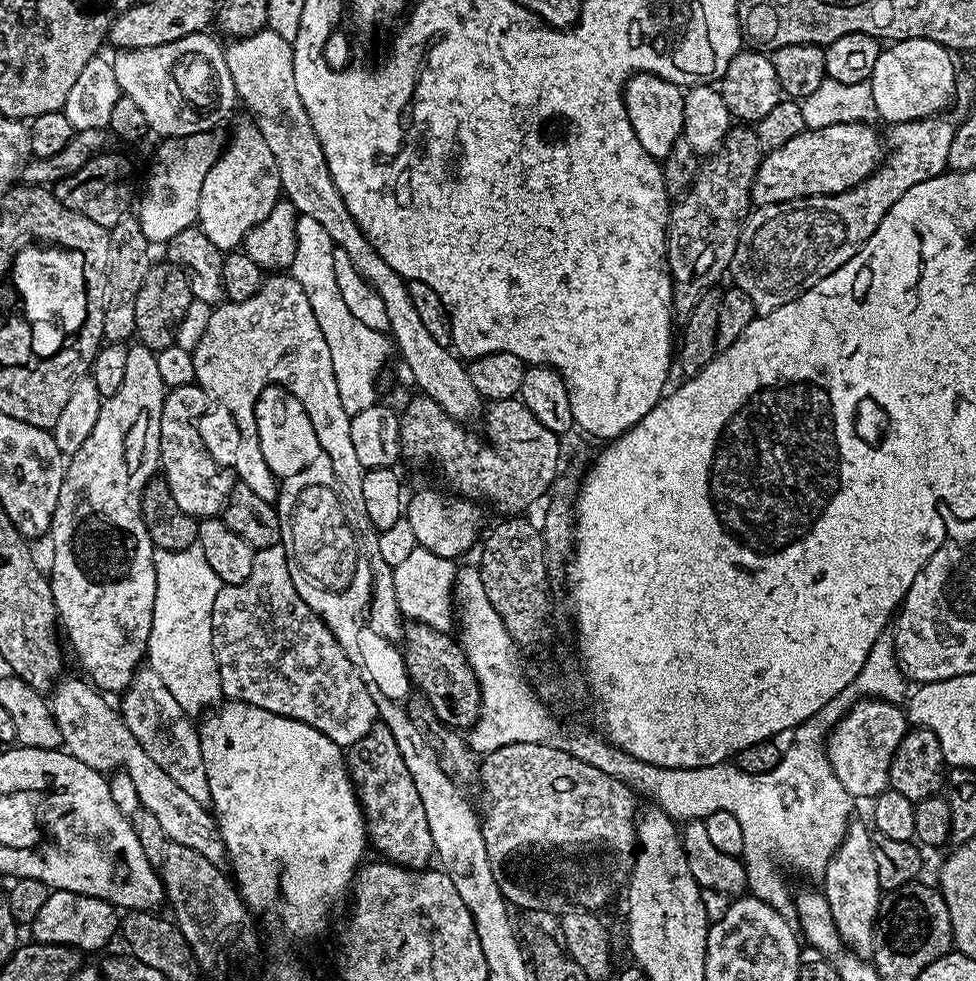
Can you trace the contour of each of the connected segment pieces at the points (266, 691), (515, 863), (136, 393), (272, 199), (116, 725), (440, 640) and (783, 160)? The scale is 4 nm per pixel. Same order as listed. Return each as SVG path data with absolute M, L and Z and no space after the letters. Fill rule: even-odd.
M279 543L269 548L255 549L250 574L241 584L223 585L218 598L214 598L212 649L218 666L224 664L220 691L229 701L258 706L262 710L270 710L270 714L297 720L332 740L332 734L342 728L338 724L350 714L352 722L356 722L358 712L366 714L368 720L378 720L370 718L370 706L376 706L376 703L370 702L372 695L368 684L360 676L360 670L354 666L354 662L350 662L346 650L342 650L332 631L320 628L322 618L314 612L308 612L308 608L296 600L296 592L292 592L292 580L288 580L290 568L284 568L284 560L288 555L286 550L280 552L282 547L283 544Z
M518 742L514 746L502 746L502 750L494 750L483 757L478 768L478 780L484 783L484 808L482 812L482 827L486 838L486 854L490 858L490 870L494 870L494 882L498 882L498 890L502 890L504 899L513 909L525 908L528 912L556 912L560 914L569 906L576 910L601 910L608 904L608 899L616 891L623 889L629 883L634 867L634 853L637 851L636 821L638 819L638 807L636 808L637 793L627 788L622 782L618 782L609 776L603 777L604 804L596 800L596 796L588 787L592 779L597 779L600 771L590 762L582 762L574 758L569 752L563 752L549 744L535 744L534 742Z
M139 342L129 347L122 386L101 403L98 422L94 422L90 438L86 438L82 450L67 461L62 490L58 490L58 506L52 519L50 581L59 623L63 635L68 635L76 650L81 666L88 671L87 679L104 694L123 693L136 677L137 668L145 663L148 654L154 618L154 547L143 522L140 499L149 480L157 475L160 462L160 419L166 387L158 370L156 355Z
M253 121L238 125L214 166L207 171L199 195L197 225L219 250L237 249L245 236L264 221L282 196L281 175L270 146Z
M81 680L57 683L50 692L52 716L58 722L58 730L64 739L63 747L78 758L78 762L86 762L90 770L101 774L119 770L130 774L134 790L138 790L141 809L158 818L171 843L190 846L190 850L198 850L202 858L223 865L226 849L220 828L216 825L216 817L205 805L194 802L190 794L179 788L178 782L174 782L174 778L170 778L170 774L166 774L166 770L162 770L162 766L158 766L158 762L154 762L154 758L142 750L138 738L130 734L119 711L113 705L111 708L104 701L107 699L91 683Z
M415 622L405 623L404 635L402 637L402 651L404 653L404 665L408 667L408 679L412 681L413 685L417 689L421 688L423 694L428 698L429 702L432 703L432 712L441 720L444 724L449 724L449 729L452 730L468 730L479 718L480 714L480 684L478 678L475 677L474 670L471 669L470 662L467 660L467 656L464 653L461 641L455 636L448 632L440 632L434 626L426 626L425 624L418 624Z
M871 123L838 124L809 128L786 146L767 153L752 183L752 203L756 206L781 204L811 196L833 196L861 184L882 163L882 136Z

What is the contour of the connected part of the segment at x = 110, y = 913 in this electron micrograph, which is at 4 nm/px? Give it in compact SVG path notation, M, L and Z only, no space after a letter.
M53 891L46 904L30 925L31 939L38 944L57 944L76 948L81 954L96 952L104 948L118 932L118 910L105 900L86 894Z

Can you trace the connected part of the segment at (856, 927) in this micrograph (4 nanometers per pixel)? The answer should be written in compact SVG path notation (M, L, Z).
M859 818L848 825L844 841L829 858L822 877L822 891L830 906L834 926L841 941L857 956L864 958L873 951L876 940L876 917L880 915L882 889L879 884L878 869L874 862L873 833L869 825L864 825Z

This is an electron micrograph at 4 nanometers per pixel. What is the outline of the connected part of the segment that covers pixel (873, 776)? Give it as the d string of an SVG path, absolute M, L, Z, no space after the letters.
M861 699L841 716L828 734L828 761L842 786L853 798L875 798L888 790L891 760L910 729L910 720L899 703L882 699Z

